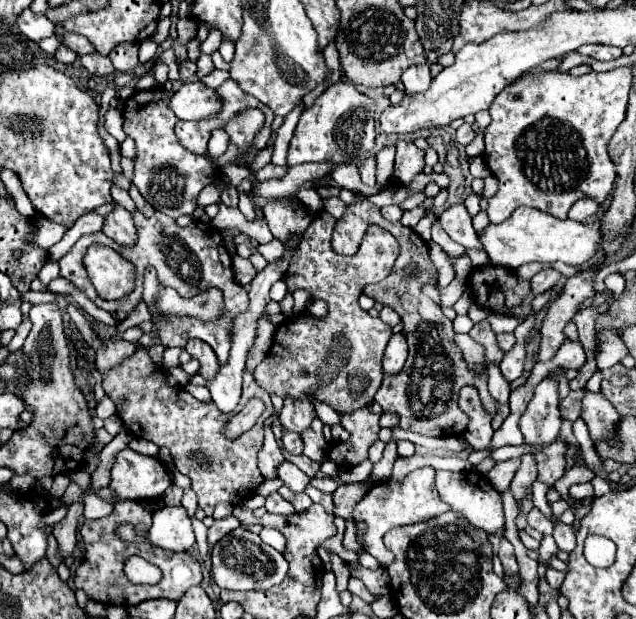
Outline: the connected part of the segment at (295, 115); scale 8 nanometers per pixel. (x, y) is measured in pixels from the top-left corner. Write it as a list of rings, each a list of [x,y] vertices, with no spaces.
[[[300,101],[286,117],[282,127],[276,133],[276,141],[274,141],[274,155],[272,155],[272,163],[274,165],[284,165],[286,163],[286,153],[288,153],[288,145],[290,145],[290,137],[296,129],[296,123],[300,119],[300,113],[304,111],[304,101]]]

